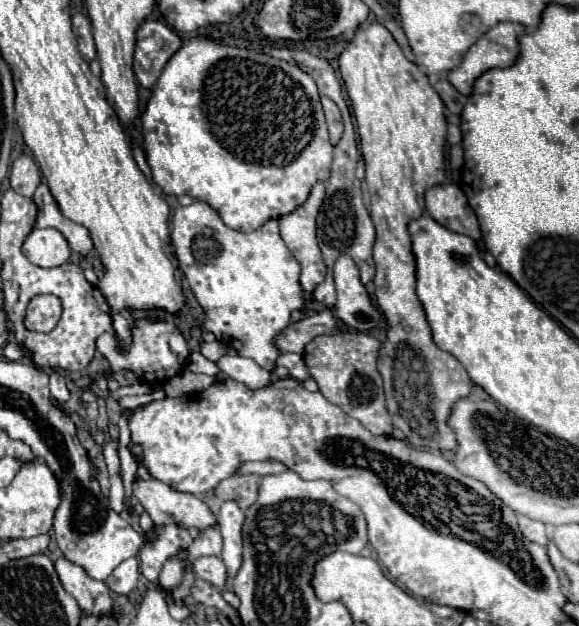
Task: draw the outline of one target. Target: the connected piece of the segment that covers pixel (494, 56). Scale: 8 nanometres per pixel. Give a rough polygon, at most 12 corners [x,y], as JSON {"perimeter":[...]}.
{"perimeter":[[521,24],[489,28],[447,80],[463,96],[491,68],[511,66]]}

